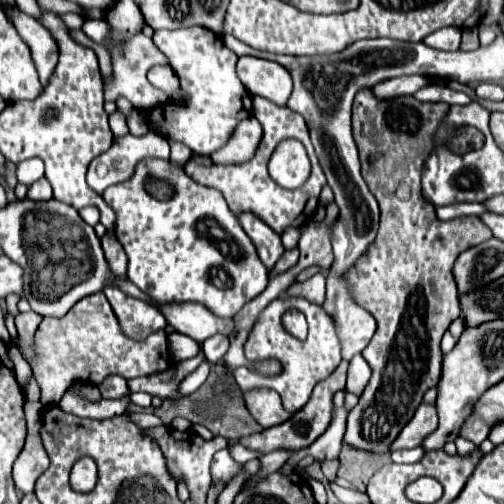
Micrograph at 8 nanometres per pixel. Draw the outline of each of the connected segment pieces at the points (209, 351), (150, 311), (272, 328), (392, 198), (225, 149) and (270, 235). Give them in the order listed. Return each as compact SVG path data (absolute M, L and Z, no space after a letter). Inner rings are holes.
M216 334L208 340L204 340L204 354L210 364L216 364L218 360L222 360L226 352L228 352L228 338L226 336Z
M108 284L102 292L106 294L112 310L116 312L126 336L134 340L144 340L148 334L166 328L166 320L162 312L152 304L136 300L112 284Z
M278 298L260 314L258 322L254 324L254 328L248 336L244 352L246 352L248 360L276 358L276 360L282 362L284 370L282 370L280 376L264 378L264 376L258 376L254 372L248 372L248 368L240 366L240 368L234 370L234 378L236 378L236 384L240 386L240 390L248 392L252 388L272 388L282 396L284 410L294 414L296 410L300 410L308 402L308 398L312 394L312 388L320 380L330 376L332 370L340 364L340 338L336 334L336 326L332 322L332 316L326 314L326 310L322 310L322 306L316 306L316 304L312 304L304 298L286 298L286 300ZM292 308L302 312L308 320L308 338L304 342L294 338L282 324L282 316Z
M362 88L354 98L354 116L358 118L362 132L356 136L358 152L362 160L362 176L370 188L370 192L376 196L380 204L380 230L360 262L356 262L354 268L348 272L348 282L352 296L356 302L360 302L362 308L366 308L378 322L378 330L374 338L370 340L368 348L364 348L362 356L372 368L372 378L366 386L366 390L360 396L360 402L350 410L348 414L348 428L344 442L356 450L368 450L374 454L388 454L390 444L394 442L396 434L412 420L412 414L422 404L422 396L428 388L436 386L440 382L440 370L442 370L442 352L440 352L440 340L448 326L460 316L460 304L458 304L458 288L456 278L452 274L452 266L460 252L482 244L492 238L492 232L478 216L466 216L450 222L442 222L436 218L434 208L430 202L422 198L420 192L420 172L424 166L424 160L434 148L434 134L448 112L448 106L444 102L432 104L432 102L420 102L414 96L396 96L390 100L380 100L374 96L370 88Z
M239 123L232 132L232 138L212 154L212 160L208 156L192 156L196 162L206 162L206 164L238 164L246 162L254 156L254 150L258 146L262 137L262 129L253 129L253 127L242 127Z
M242 214L240 224L242 224L244 232L252 238L260 260L266 264L268 272L272 274L276 262L284 254L284 246L282 246L280 236L268 224L264 224L260 218L256 218L254 214Z

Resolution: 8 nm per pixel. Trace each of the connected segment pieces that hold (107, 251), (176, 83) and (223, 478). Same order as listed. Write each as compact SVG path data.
M106 232L106 236L102 238L102 250L104 250L104 256L108 260L108 266L110 270L120 276L120 278L126 278L126 254L124 254L124 248L120 246L118 238L114 236L114 232Z
M154 66L150 68L148 80L166 92L166 96L172 96L180 88L180 80L174 76L174 70L170 66Z
M226 448L218 450L214 454L214 462L212 462L212 480L214 482L230 482L238 472L240 472L240 464L232 460L232 456Z

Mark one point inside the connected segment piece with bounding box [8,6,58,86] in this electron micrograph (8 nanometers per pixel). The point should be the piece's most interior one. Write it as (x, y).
(44, 51)

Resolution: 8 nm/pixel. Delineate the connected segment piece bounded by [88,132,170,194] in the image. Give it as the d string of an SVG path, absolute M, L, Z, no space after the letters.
M148 132L144 136L126 134L122 138L116 138L110 150L106 150L104 154L100 154L98 158L92 160L92 164L88 166L88 186L92 190L96 190L98 194L102 194L108 186L114 186L118 182L124 182L124 180L132 178L132 174L136 170L136 164L140 160L144 160L144 158L162 158L162 160L166 160L168 156L170 156L168 140L162 138L162 136L156 136L156 132Z

